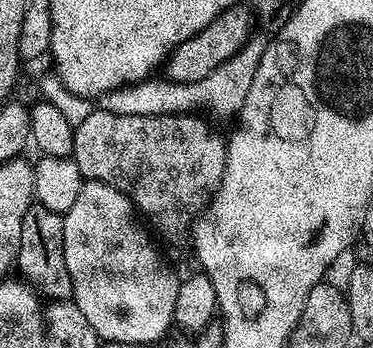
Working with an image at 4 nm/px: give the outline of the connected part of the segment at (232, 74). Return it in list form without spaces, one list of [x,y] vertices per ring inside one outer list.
[[[255,31],[244,42],[244,46],[240,46],[240,50],[236,54],[232,54],[232,58],[228,58],[228,62],[224,62],[220,66],[216,66],[216,70],[212,70],[204,78],[200,78],[200,82],[188,82],[187,84],[173,84],[172,81],[159,78],[147,78],[138,80],[134,84],[121,84],[118,88],[113,88],[107,92],[103,92],[97,97],[96,104],[101,111],[111,112],[112,114],[140,114],[141,116],[173,116],[175,114],[191,113],[196,106],[208,104],[214,108],[218,108],[222,112],[230,112],[236,114],[244,106],[244,98],[248,98],[248,90],[252,86],[252,78],[256,78],[256,66],[260,66],[260,58],[264,58],[264,50],[270,45],[271,37],[265,36],[264,33]]]

